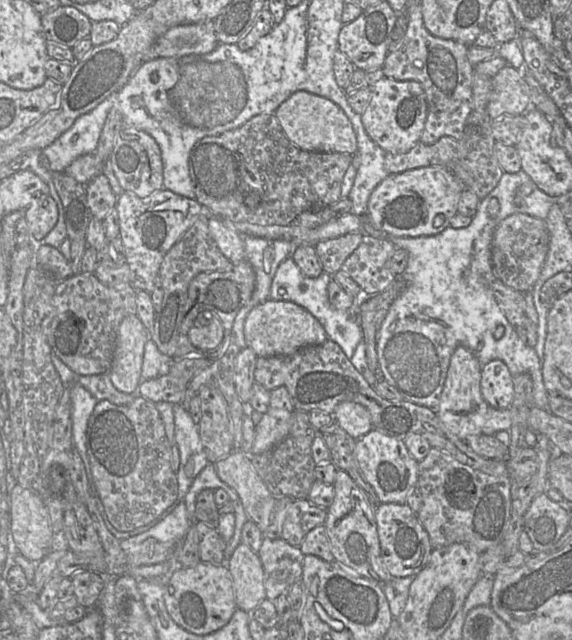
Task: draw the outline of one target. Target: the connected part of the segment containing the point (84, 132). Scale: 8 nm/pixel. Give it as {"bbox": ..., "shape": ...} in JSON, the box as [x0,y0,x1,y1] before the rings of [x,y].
{"bbox":[25,95,116,216],"shape":[[[112,95],[89,113],[80,116],[68,130],[44,149],[33,149],[25,152],[26,158],[29,159],[28,170],[35,173],[48,185],[49,194],[56,202],[59,209],[59,215],[61,216],[64,216],[64,210],[59,195],[55,189],[54,174],[57,172],[64,172],[76,158],[96,151],[102,129],[98,127],[98,123],[91,123],[91,120],[96,119],[105,113],[115,101],[116,95]]]}

